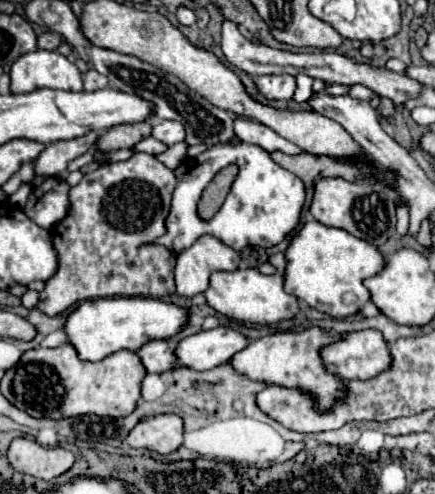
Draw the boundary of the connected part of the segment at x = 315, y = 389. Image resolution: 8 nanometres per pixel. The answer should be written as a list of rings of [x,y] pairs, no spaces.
[[[310,326],[302,332],[276,332],[264,338],[254,340],[248,348],[238,352],[230,364],[250,380],[258,380],[264,384],[276,384],[284,388],[294,388],[300,392],[306,392],[308,396],[314,398],[314,410],[316,412],[330,412],[338,402],[346,400],[348,390],[346,390],[346,380],[340,376],[334,376],[332,372],[326,370],[324,360],[322,360],[322,348],[338,342],[342,334],[320,328],[320,326]]]

